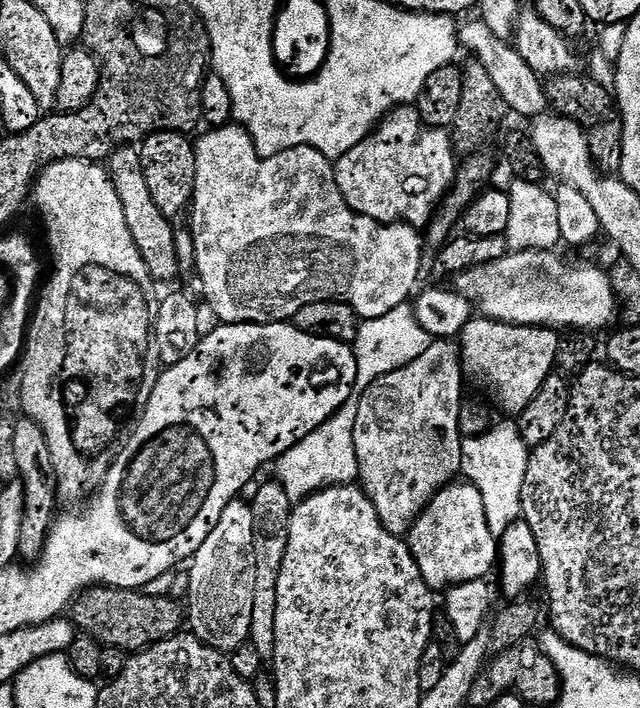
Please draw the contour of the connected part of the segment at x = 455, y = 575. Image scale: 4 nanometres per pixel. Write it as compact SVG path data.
M453 482L440 491L416 517L410 529L410 547L416 557L424 580L433 589L444 590L453 584L462 584L466 580L483 580L491 577L492 567L498 564L498 536L492 532L486 514L486 505L472 484Z

